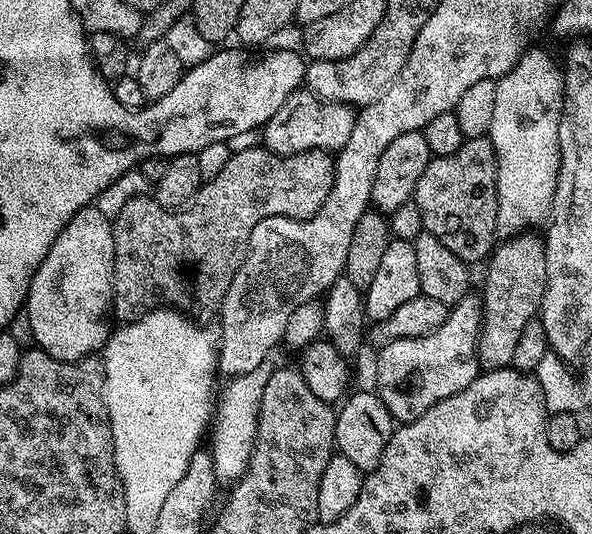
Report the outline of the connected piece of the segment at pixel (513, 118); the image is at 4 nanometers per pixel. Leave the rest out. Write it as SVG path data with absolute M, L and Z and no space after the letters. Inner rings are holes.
M535 48L525 52L520 61L496 81L494 122L490 122L488 136L496 155L496 235L500 238L511 238L547 221L560 169L558 122L564 105L564 74L558 60Z

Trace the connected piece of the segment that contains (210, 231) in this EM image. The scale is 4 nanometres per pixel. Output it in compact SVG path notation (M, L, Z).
M257 146L255 148L240 148L236 150L236 153L209 180L207 177L201 183L200 188L194 194L191 204L179 210L163 208L161 204L156 203L155 199L148 194L139 196L138 198L130 198L130 202L126 202L126 206L122 206L122 210L118 210L118 214L112 220L112 233L114 234L112 306L115 319L117 316L117 321L120 322L136 320L139 316L143 316L145 312L161 306L175 306L179 311L187 314L197 322L208 322L211 316L213 319L220 311L220 304L224 300L226 290L230 290L230 282L234 282L234 274L238 274L238 266L242 266L244 255L248 249L248 239L254 230L254 226L258 226L258 222L262 222L262 218L266 218L267 216L289 216L291 220L307 220L308 217L313 216L326 202L335 177L336 162L331 151L315 148L309 152L299 152L298 154L283 156L277 152L271 152L269 148Z

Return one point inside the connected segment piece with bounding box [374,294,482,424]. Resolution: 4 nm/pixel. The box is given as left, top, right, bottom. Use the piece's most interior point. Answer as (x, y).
(412, 374)

